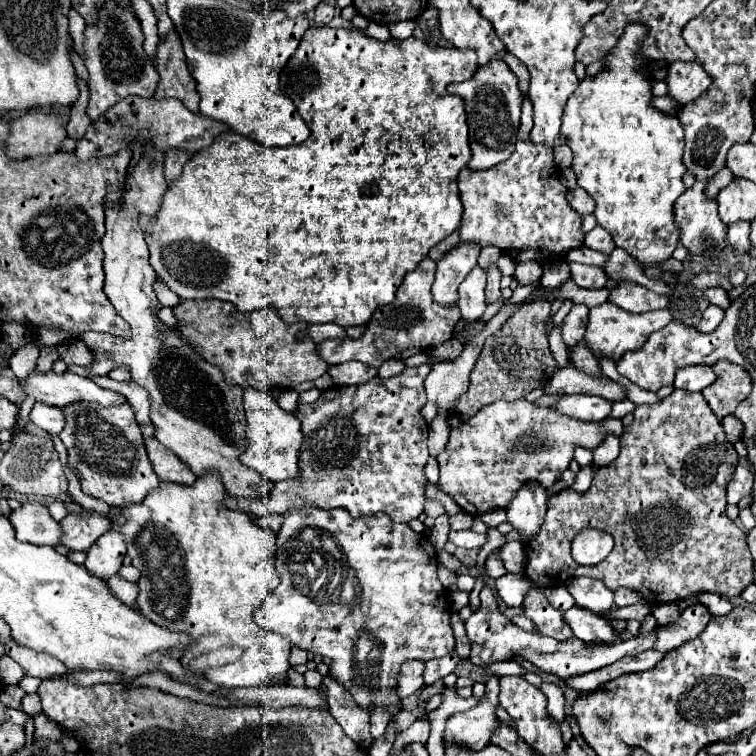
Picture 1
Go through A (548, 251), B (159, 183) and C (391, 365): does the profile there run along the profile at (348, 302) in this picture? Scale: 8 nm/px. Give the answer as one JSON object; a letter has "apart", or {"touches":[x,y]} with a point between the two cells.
{"A":{"touches":[459,197]},"B":{"touches":[146,243]},"C":"apart"}

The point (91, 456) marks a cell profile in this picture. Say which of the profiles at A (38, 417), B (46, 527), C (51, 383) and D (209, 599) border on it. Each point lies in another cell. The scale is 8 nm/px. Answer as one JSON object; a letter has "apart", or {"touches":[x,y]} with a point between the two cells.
{"A":{"touches":[65,421]},"B":"apart","C":{"touches":[94,403]},"D":{"touches":[142,500]}}

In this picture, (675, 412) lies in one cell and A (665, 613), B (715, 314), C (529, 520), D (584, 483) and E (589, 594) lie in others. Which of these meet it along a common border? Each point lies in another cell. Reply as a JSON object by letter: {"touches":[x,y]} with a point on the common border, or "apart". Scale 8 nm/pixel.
{"A":{"touches":[665,603]},"B":"apart","C":{"touches":[542,522]},"D":{"touches":[588,488]},"E":{"touches":[593,578]}}

